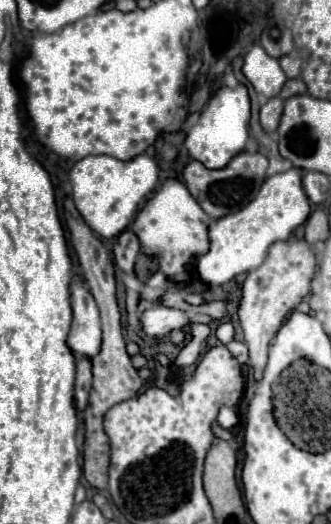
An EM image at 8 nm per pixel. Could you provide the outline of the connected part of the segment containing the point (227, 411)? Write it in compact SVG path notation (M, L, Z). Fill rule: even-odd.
M220 407L218 411L218 417L216 417L216 423L222 427L222 429L234 429L238 423L240 423L240 417L238 417L238 411L234 407Z

